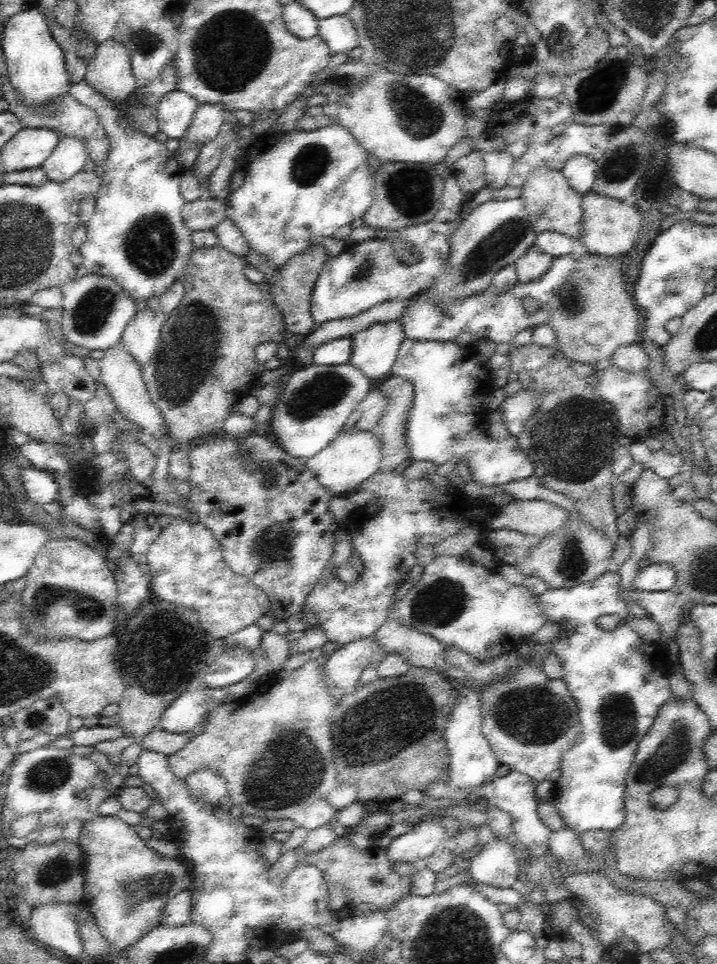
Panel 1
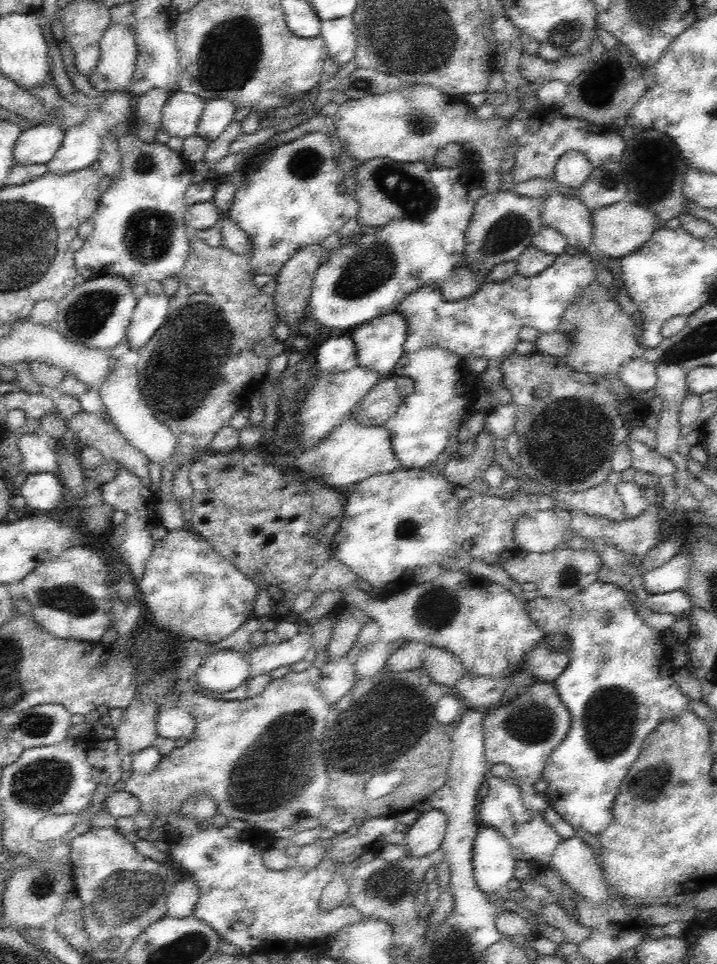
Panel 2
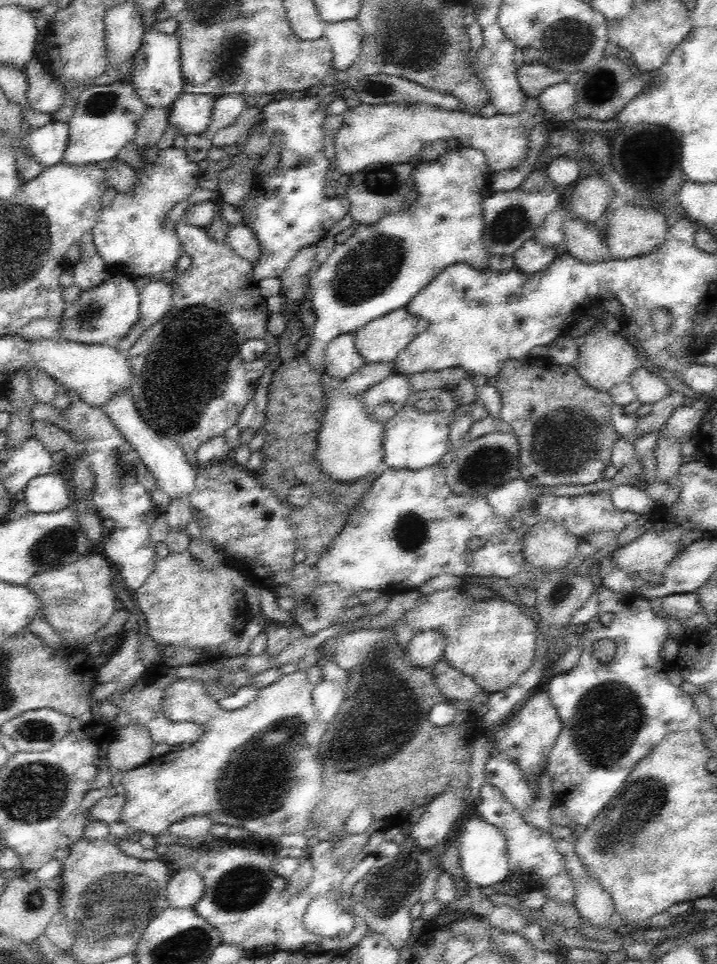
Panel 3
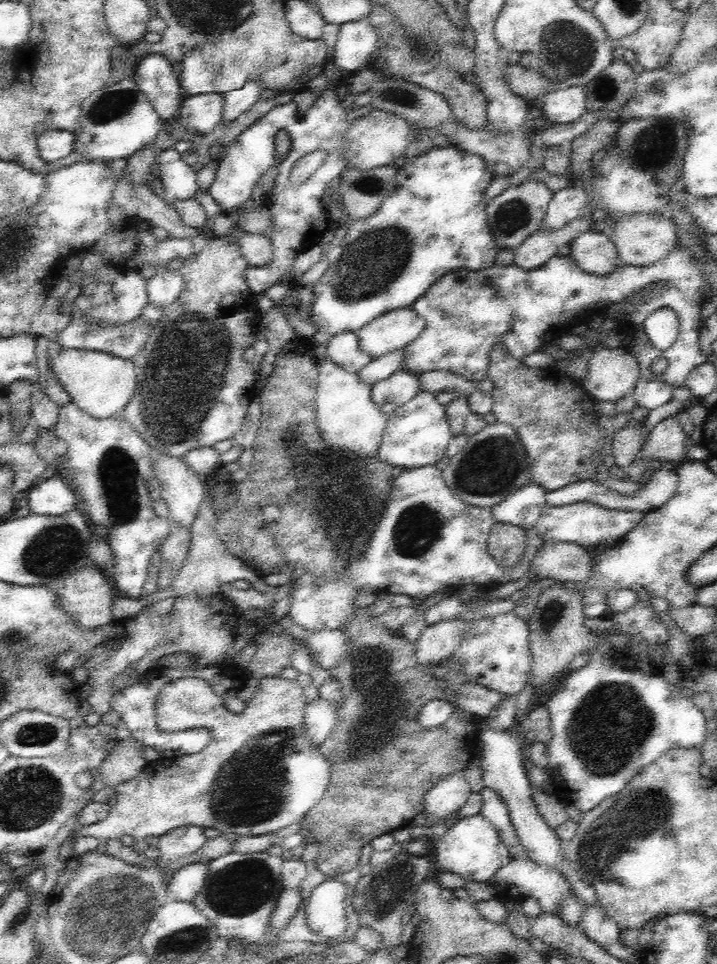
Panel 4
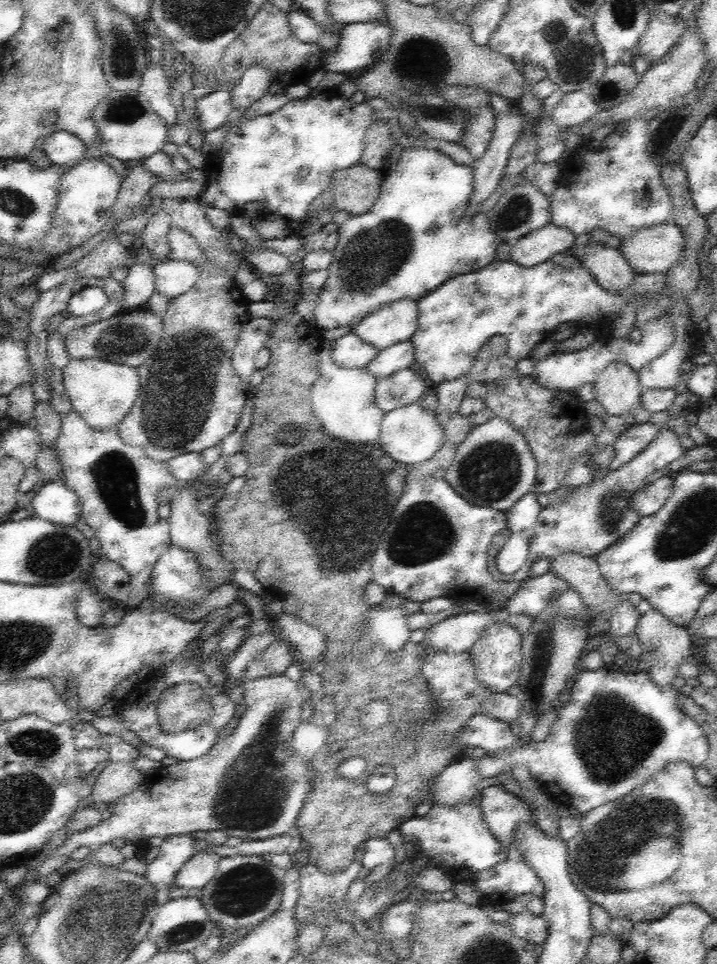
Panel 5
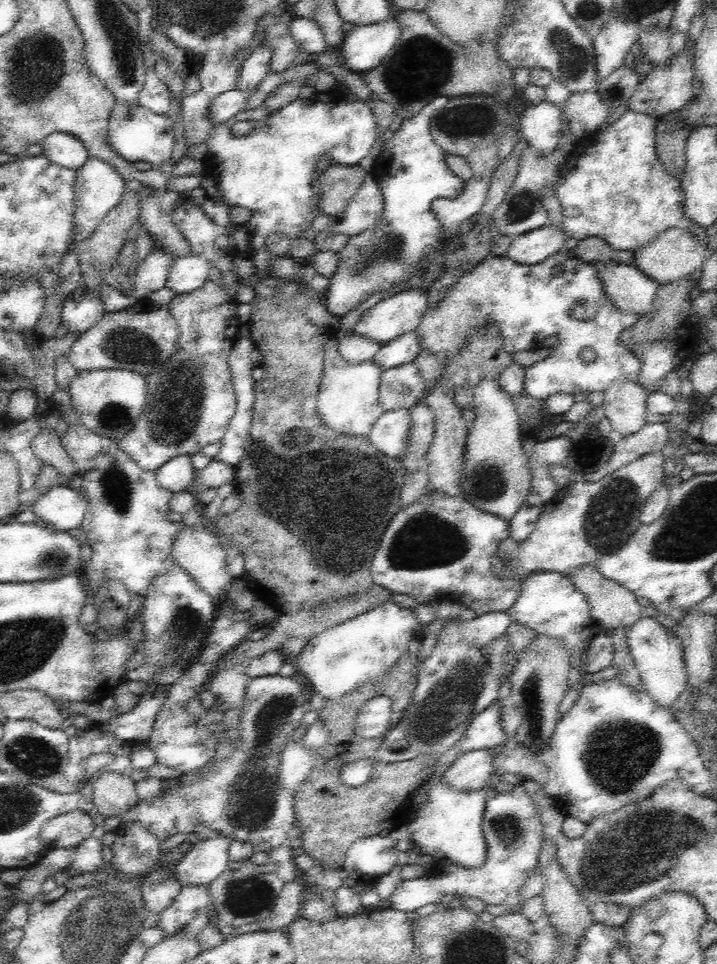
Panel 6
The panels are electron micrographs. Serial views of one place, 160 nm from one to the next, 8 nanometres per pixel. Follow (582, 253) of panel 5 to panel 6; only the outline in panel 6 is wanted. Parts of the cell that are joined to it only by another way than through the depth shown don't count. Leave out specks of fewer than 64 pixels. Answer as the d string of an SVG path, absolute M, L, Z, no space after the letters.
M600 262L597 274L604 292L611 302L624 314L646 315L653 306L658 282L647 277L633 262Z

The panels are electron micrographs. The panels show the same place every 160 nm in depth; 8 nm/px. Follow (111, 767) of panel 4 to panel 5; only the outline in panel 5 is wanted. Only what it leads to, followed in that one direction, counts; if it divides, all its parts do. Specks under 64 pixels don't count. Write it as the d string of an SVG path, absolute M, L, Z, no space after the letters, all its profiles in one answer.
M108 762L100 771L88 800L91 806L116 803L126 794L131 794L145 780L146 776L132 762Z

